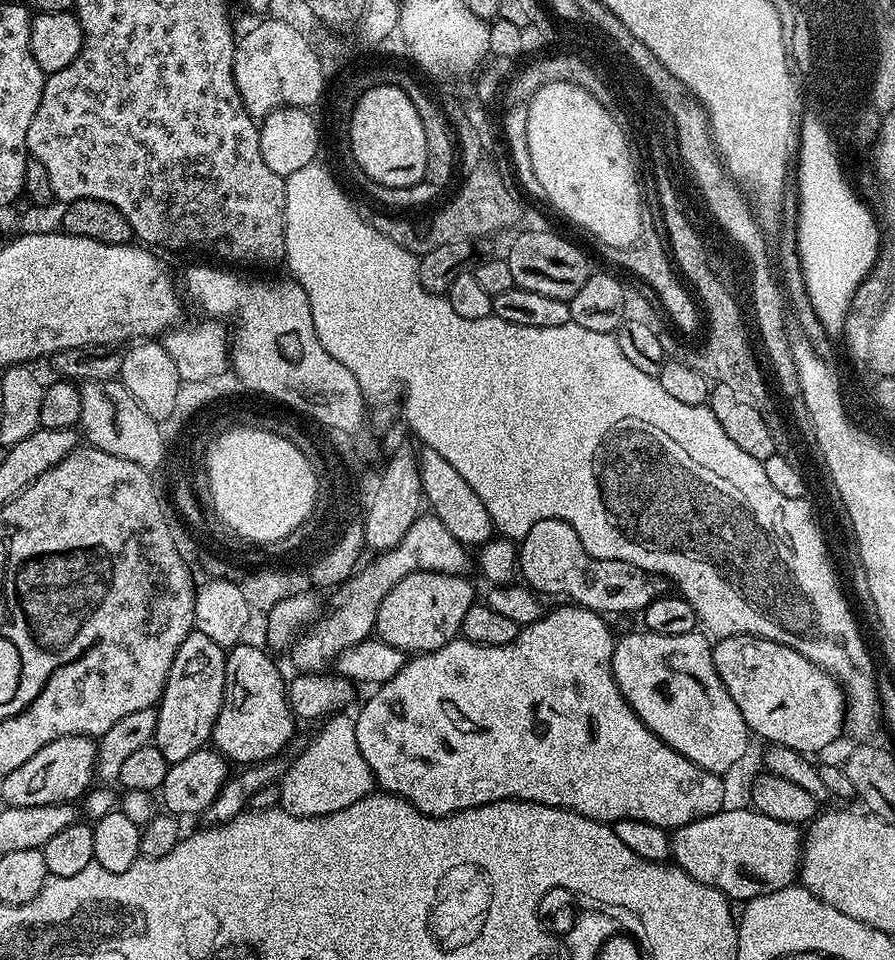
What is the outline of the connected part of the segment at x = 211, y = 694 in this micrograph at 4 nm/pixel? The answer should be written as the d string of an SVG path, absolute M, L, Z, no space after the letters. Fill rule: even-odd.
M197 630L184 639L182 646L178 646L156 708L158 726L154 743L169 764L182 762L182 758L194 754L194 750L205 747L211 741L226 686L225 655L225 649Z

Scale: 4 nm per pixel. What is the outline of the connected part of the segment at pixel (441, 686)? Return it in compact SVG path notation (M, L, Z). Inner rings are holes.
M564 602L561 608L545 611L535 626L521 627L514 639L498 646L482 646L463 638L451 640L433 652L413 655L404 669L375 689L376 692L364 704L360 713L355 713L358 746L372 771L375 783L385 792L403 796L416 809L427 816L449 816L467 808L477 808L499 800L529 800L551 808L567 808L591 820L615 822L617 820L641 820L665 830L675 830L709 816L725 807L724 784L715 772L698 767L690 758L678 754L662 738L658 738L638 718L638 714L624 700L612 673L612 649L614 635L608 629L603 615L588 608Z

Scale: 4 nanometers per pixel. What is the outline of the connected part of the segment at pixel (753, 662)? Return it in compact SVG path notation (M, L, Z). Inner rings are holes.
M725 636L715 641L712 657L714 658L714 666L718 670L718 674L722 678L722 682L726 686L726 690L730 694L730 698L734 698L734 702L738 706L738 710L742 714L742 718L748 723L749 733L758 735L768 744L781 744L795 752L805 754L813 754L812 752L820 752L823 748L828 748L840 736L844 724L846 728L846 697L844 689L836 677L831 676L829 672L825 672L823 668L819 668L814 662L810 662L798 650L794 650L785 644L779 644L773 640L762 640L759 636Z

